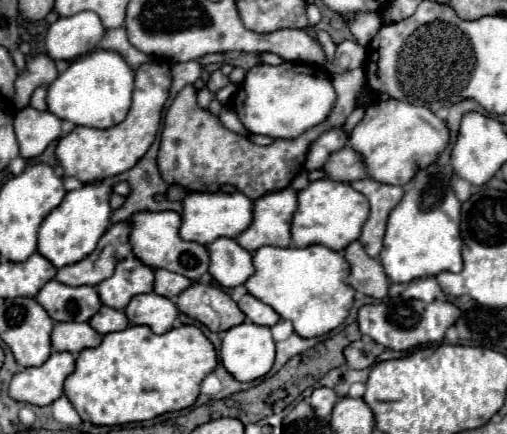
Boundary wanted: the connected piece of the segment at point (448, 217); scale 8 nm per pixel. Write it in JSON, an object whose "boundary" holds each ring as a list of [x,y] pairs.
{"boundary":[[[432,162],[426,168],[418,168],[414,178],[404,186],[404,196],[400,204],[390,212],[388,226],[384,234],[384,248],[380,252],[380,262],[386,276],[392,282],[410,282],[424,276],[436,276],[444,270],[460,272],[462,270],[462,238],[460,238],[460,200],[456,198],[452,186],[452,168],[446,168],[438,162]]]}

